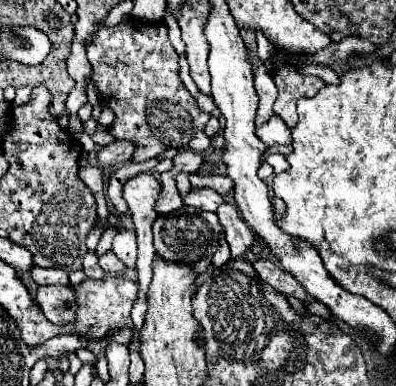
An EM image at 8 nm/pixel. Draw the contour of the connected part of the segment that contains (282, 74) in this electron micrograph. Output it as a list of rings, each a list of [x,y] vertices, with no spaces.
[[[277,50],[273,58],[281,64],[281,68],[273,74],[279,90],[279,98],[275,100],[275,114],[281,116],[289,128],[293,128],[297,124],[297,100],[305,96],[315,96],[325,86],[325,82],[321,78],[301,74],[293,66],[293,58],[287,56],[283,50]]]

